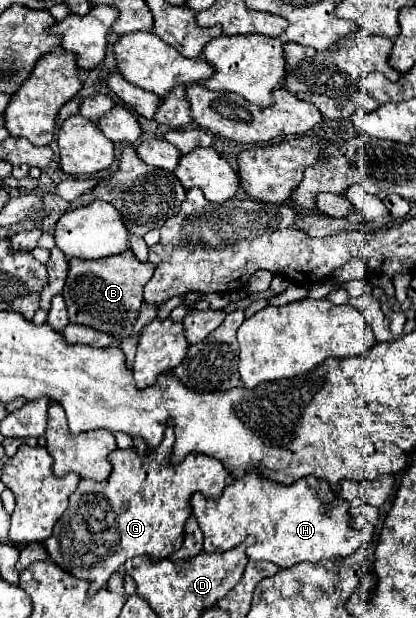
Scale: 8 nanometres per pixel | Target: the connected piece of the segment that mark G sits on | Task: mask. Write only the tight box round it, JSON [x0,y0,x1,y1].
[42,426,230,594]

